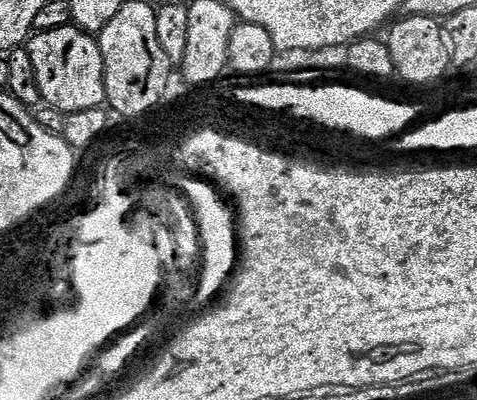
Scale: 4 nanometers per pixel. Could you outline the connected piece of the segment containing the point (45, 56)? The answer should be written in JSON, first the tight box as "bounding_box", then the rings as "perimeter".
{"bounding_box":[26,24,105,115],"perimeter":[[[69,24],[50,32],[33,33],[26,49],[30,52],[30,60],[34,60],[40,96],[47,105],[58,108],[66,115],[105,105],[102,52],[99,41],[93,35]]]}

